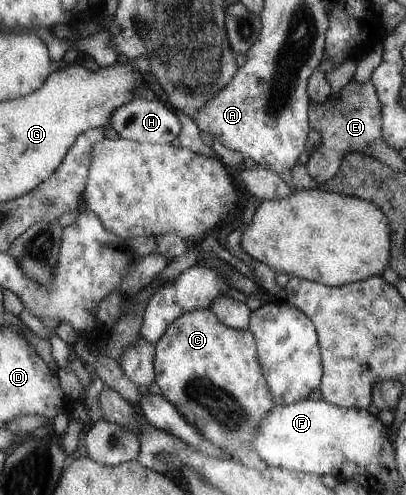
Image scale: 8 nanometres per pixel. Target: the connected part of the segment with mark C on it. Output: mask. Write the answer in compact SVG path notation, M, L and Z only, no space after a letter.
M193 309L172 322L156 342L155 382L203 436L232 457L247 453L262 418L276 405L249 330L225 326L209 309Z

